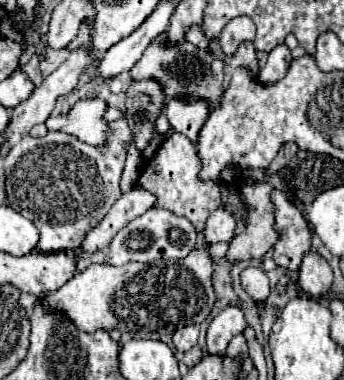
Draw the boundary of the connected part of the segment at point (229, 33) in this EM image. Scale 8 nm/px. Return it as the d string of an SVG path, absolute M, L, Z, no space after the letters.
M239 16L223 28L223 32L219 34L219 44L225 56L233 56L233 52L239 48L241 42L253 38L255 38L255 24L247 16Z

